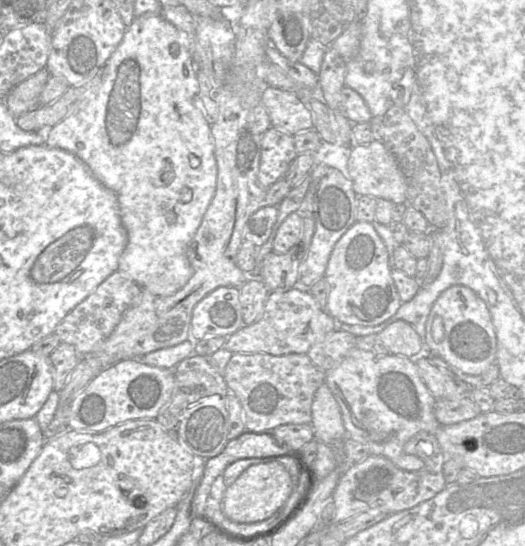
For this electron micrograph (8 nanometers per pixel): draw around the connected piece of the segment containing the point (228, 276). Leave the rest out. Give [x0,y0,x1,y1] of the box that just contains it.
[91,87,267,366]

